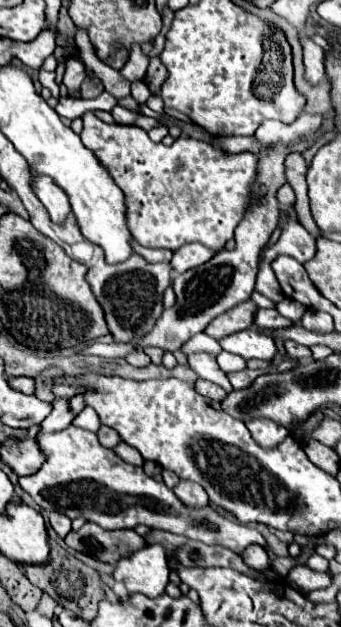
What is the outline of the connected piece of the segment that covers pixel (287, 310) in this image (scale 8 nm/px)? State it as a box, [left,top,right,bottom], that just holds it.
[277,301,305,323]

